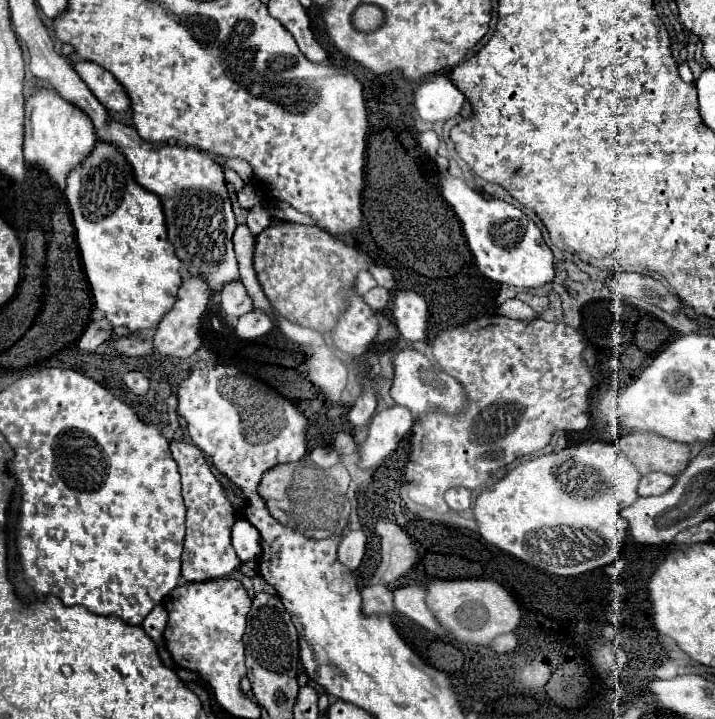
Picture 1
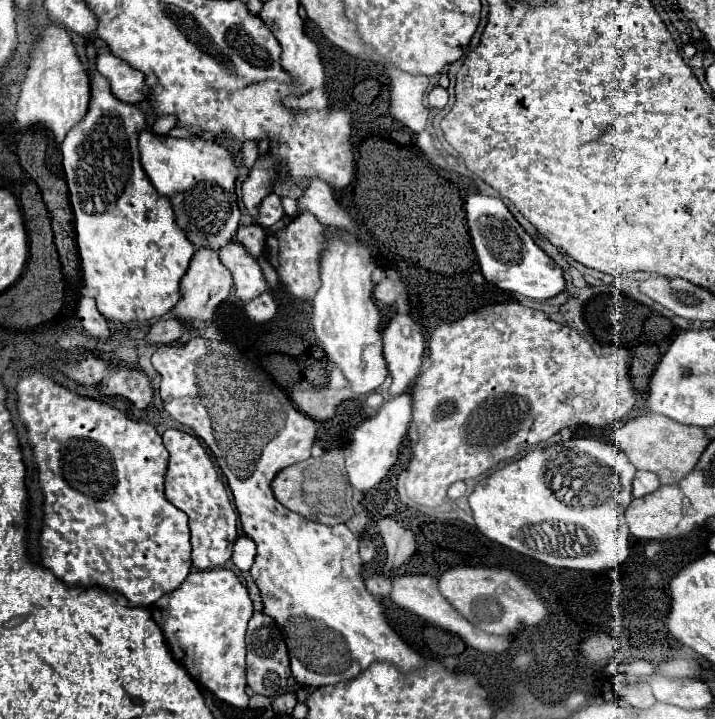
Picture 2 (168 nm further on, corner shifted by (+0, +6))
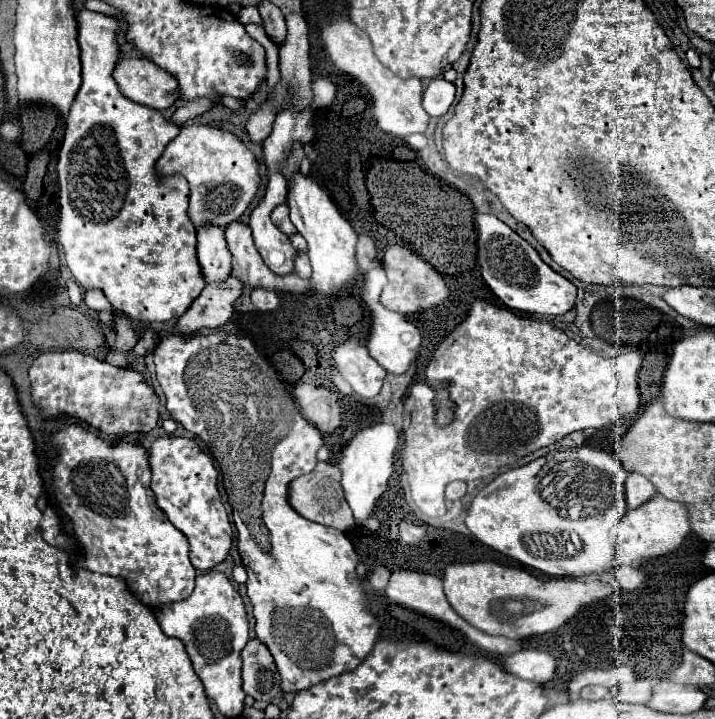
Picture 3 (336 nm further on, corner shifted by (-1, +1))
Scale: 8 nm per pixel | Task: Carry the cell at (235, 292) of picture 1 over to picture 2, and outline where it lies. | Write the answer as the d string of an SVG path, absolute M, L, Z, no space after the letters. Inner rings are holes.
M232 242L220 250L220 260L234 278L234 296L238 302L248 302L268 290L258 262L244 250L242 244Z

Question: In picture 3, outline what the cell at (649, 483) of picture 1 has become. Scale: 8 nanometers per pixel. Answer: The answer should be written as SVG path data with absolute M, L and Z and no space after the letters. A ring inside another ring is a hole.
M629 473L627 475L627 479L625 479L625 501L627 501L627 509L635 509L635 507L643 505L655 493L657 493L657 489L653 487L653 483L647 477L643 477L639 473Z

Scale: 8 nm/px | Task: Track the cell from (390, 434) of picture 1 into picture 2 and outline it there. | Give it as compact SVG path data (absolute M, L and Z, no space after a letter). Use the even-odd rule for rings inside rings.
M402 394L396 398L390 398L380 410L378 414L374 414L372 418L364 420L352 434L352 442L346 448L346 470L348 470L348 478L350 484L362 492L372 490L392 468L392 464L398 458L398 446L402 442L402 438L408 432L412 420L412 396L410 394Z

